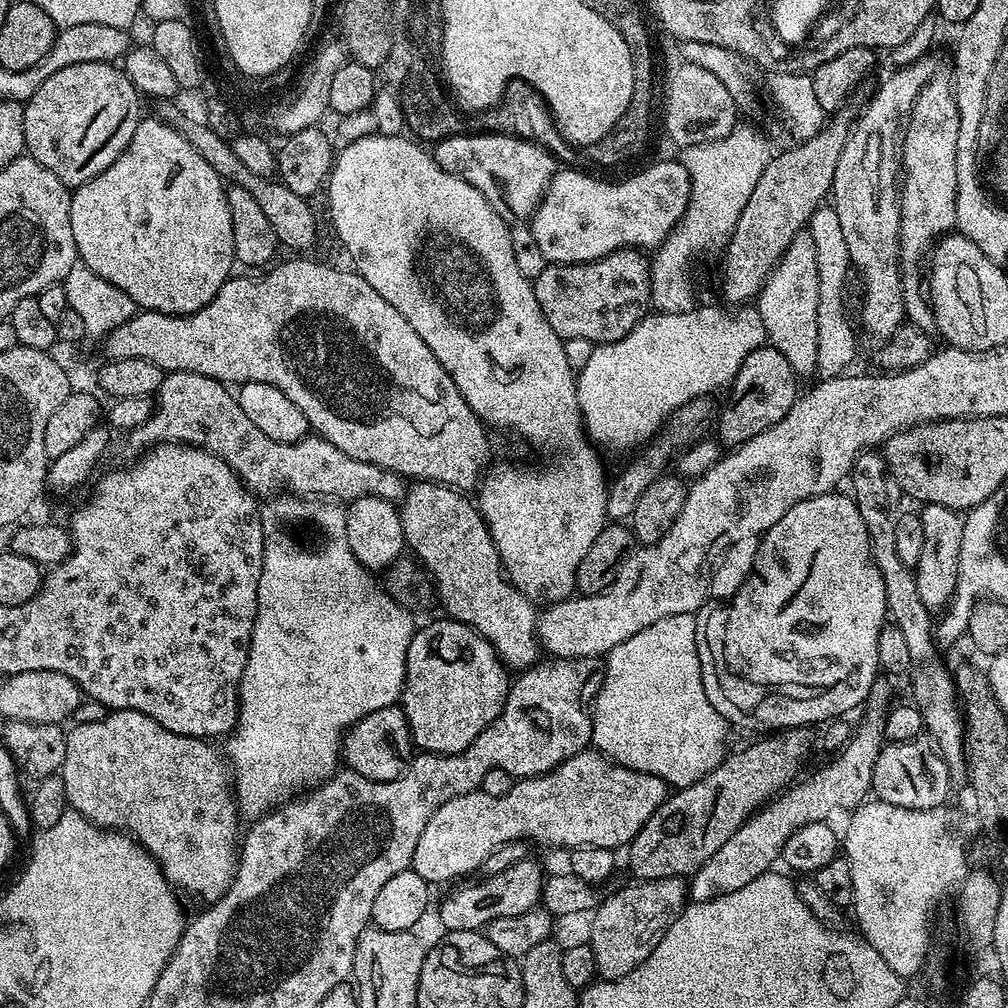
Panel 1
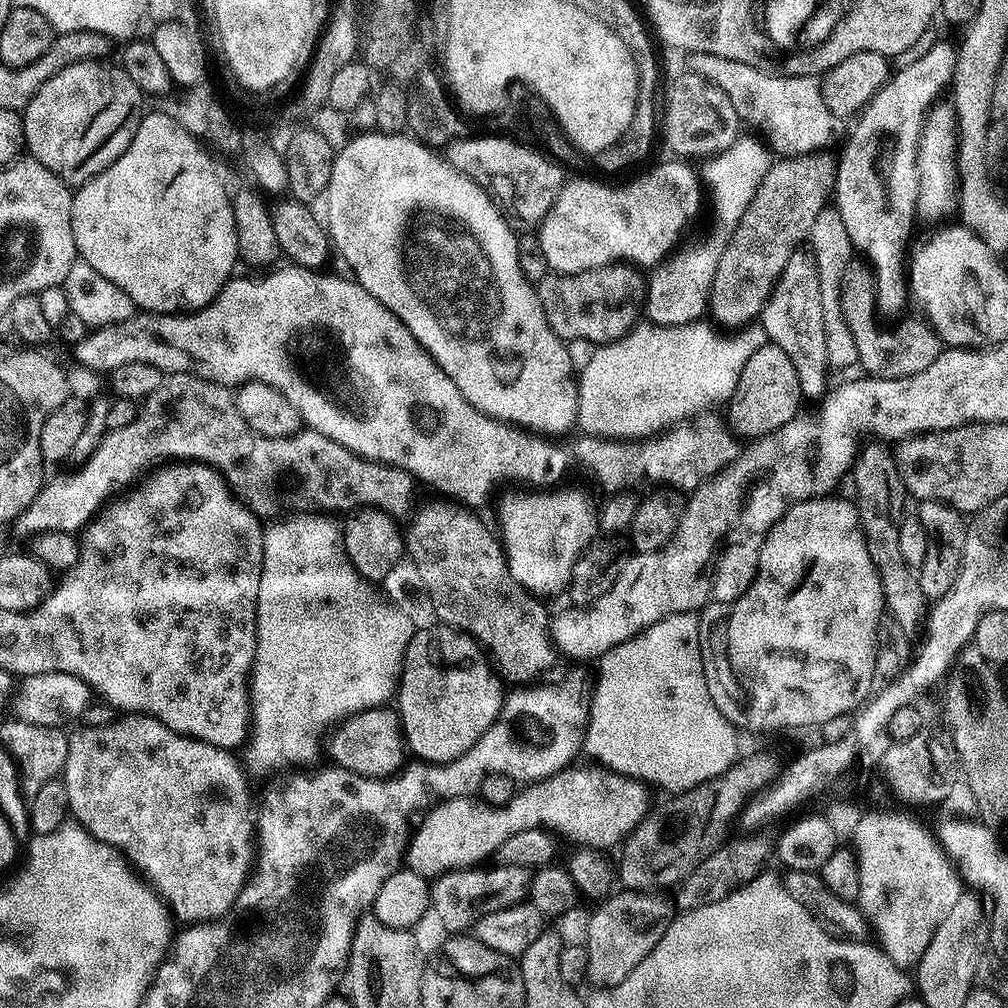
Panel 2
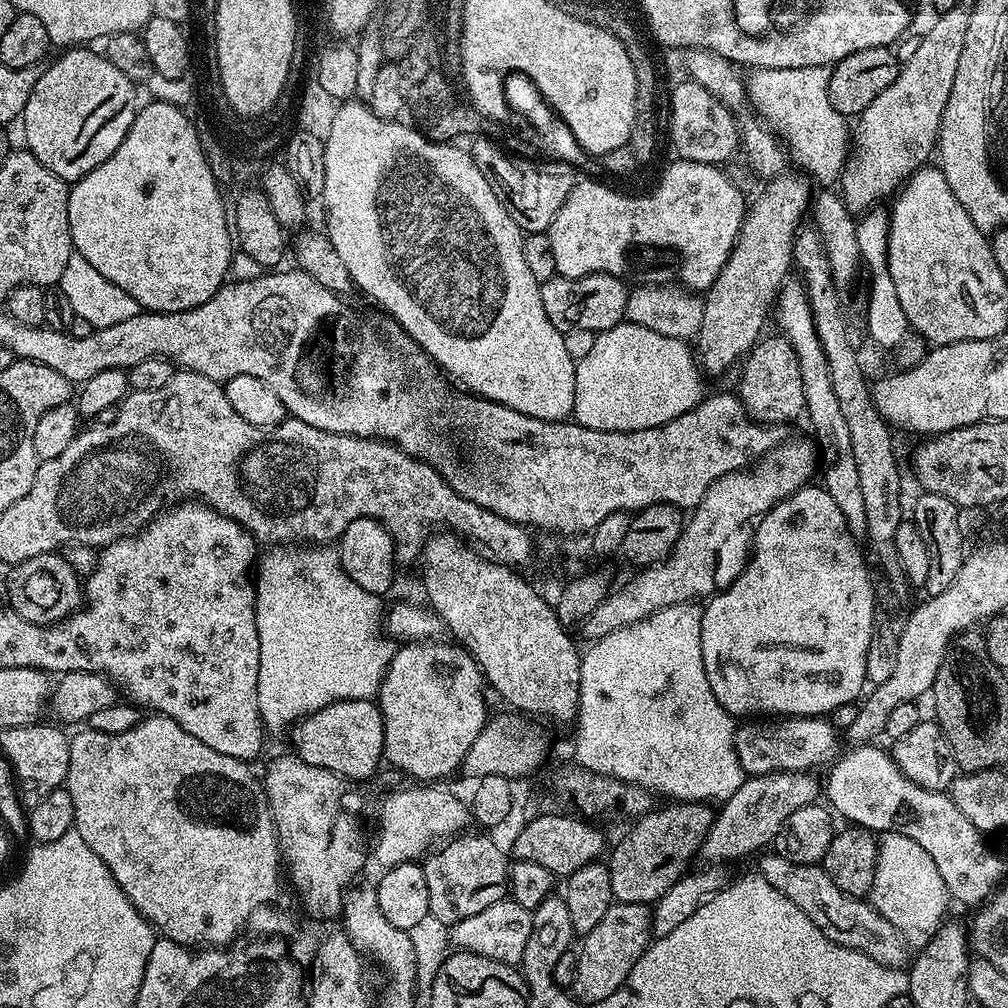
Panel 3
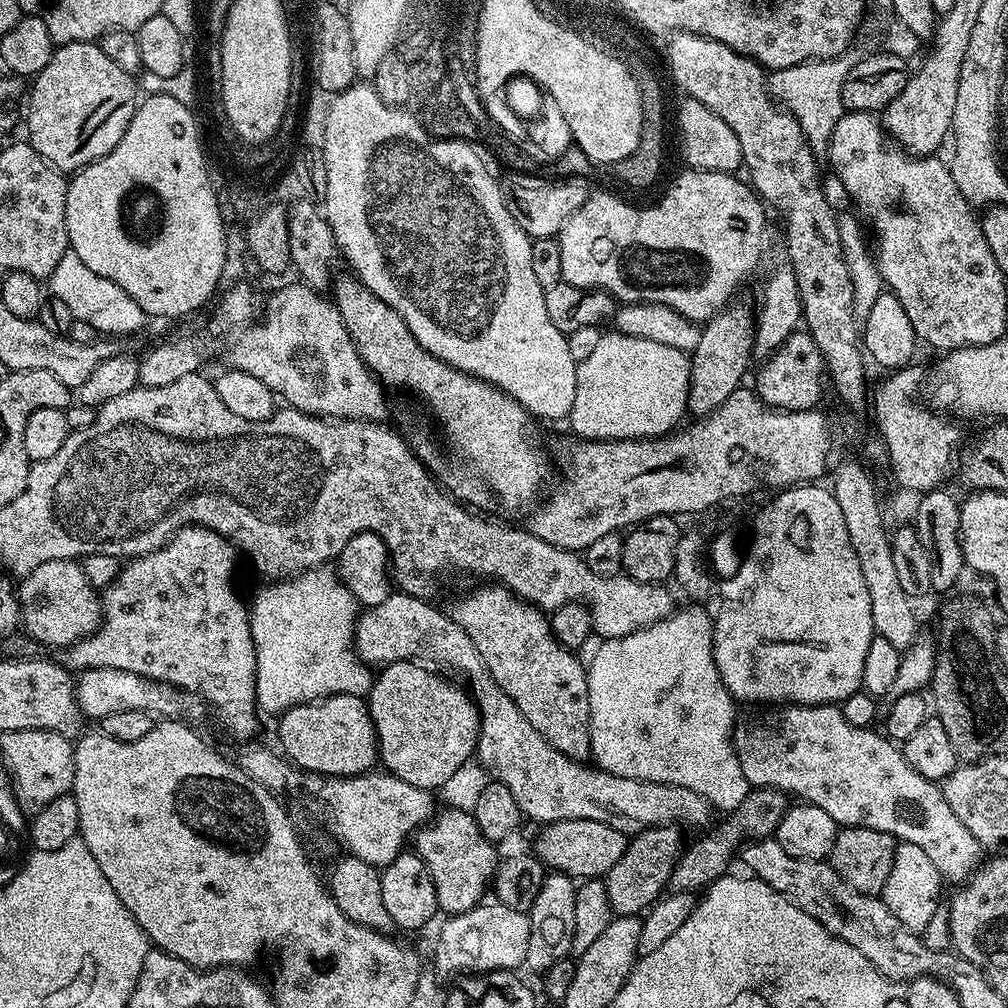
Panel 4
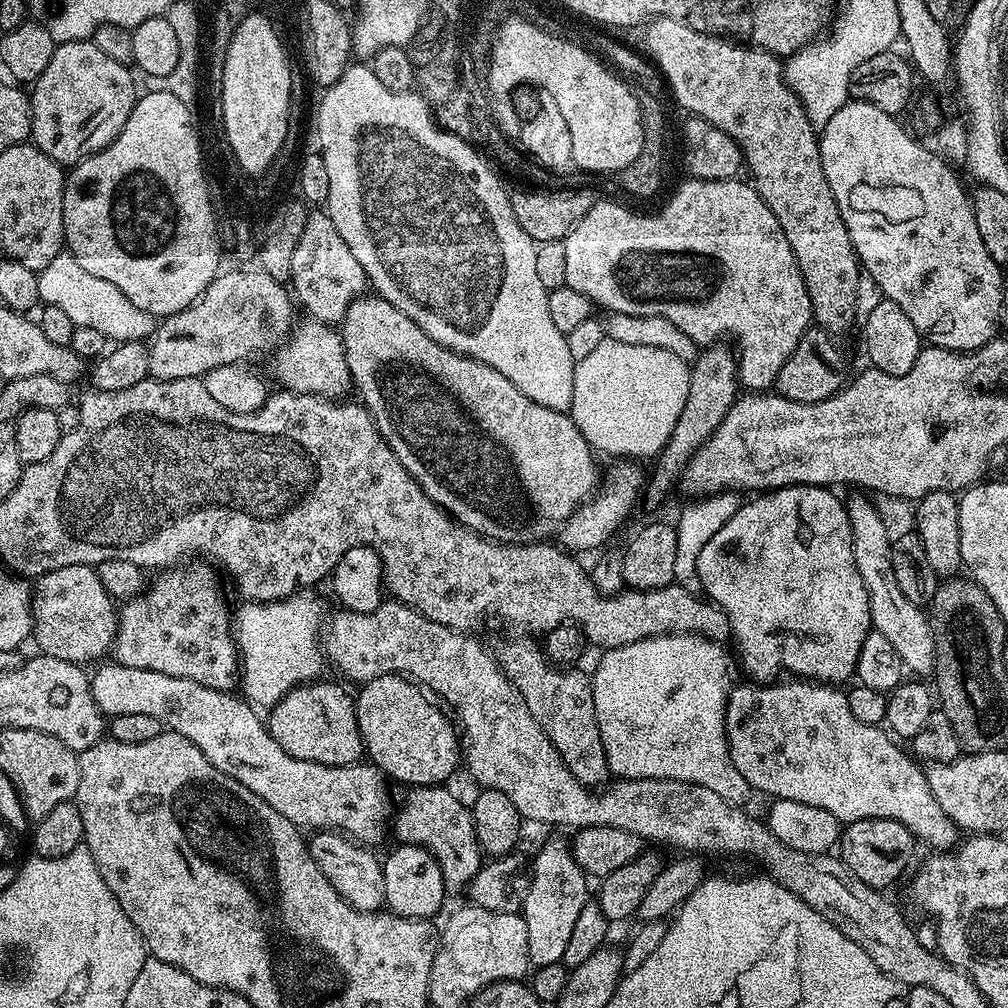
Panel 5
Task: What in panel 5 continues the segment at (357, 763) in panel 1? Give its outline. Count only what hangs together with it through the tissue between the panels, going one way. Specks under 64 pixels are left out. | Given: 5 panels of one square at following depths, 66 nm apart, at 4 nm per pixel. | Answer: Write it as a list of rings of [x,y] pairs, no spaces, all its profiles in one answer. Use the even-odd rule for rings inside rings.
[[[320,683],[299,684],[272,705],[266,716],[268,732],[286,754],[299,760],[326,766],[355,764],[365,755],[365,750],[353,697],[336,684]]]

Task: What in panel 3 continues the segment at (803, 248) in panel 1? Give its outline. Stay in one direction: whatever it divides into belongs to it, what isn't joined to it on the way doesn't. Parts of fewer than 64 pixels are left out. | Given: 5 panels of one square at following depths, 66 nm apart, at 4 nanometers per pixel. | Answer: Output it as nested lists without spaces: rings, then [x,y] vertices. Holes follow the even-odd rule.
[[[785,283],[780,290],[778,303],[774,308],[774,316],[780,319],[779,331],[790,342],[790,346],[798,354],[798,364],[802,366],[802,384],[804,386],[804,406],[806,420],[812,423],[816,431],[818,452],[822,457],[822,486],[834,498],[838,510],[842,510],[842,518],[846,518],[846,526],[857,538],[867,537],[868,515],[866,501],[862,498],[862,481],[858,474],[858,462],[854,460],[850,446],[850,426],[838,406],[838,398],[834,398],[834,386],[830,386],[830,366],[826,354],[822,350],[822,342],[818,338],[818,330],[814,324],[814,314],[810,310],[808,295],[803,283]]]

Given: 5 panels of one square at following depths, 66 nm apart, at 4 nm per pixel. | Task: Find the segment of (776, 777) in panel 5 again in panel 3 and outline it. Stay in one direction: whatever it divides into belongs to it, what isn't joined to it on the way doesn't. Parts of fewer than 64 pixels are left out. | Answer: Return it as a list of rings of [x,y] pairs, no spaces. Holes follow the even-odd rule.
[[[785,716],[756,718],[736,730],[736,753],[749,777],[771,772],[805,772],[828,764],[839,746],[838,729],[831,719],[818,716]],[[875,743],[857,744],[849,747],[849,752],[842,753],[833,762],[832,769],[828,772],[828,786],[826,782],[826,796],[828,792],[829,800],[827,803],[830,805],[831,811],[837,817],[845,816],[848,819],[845,821],[849,825],[867,828],[873,834],[901,832],[906,834],[906,838],[914,838],[914,842],[918,842],[918,846],[922,846],[922,850],[926,850],[926,854],[930,854],[930,858],[934,858],[934,862],[938,866],[938,874],[942,874],[942,882],[946,882],[949,897],[955,903],[957,900],[960,904],[973,903],[972,905],[975,905],[977,902],[989,899],[1001,883],[999,880],[1004,876],[1004,864],[984,845],[985,837],[976,829],[974,822],[970,822],[970,818],[966,818],[966,814],[962,814],[958,810],[958,806],[948,792],[926,790],[922,786],[910,782],[906,778],[906,774],[902,774],[902,770],[898,770],[896,761],[892,759],[891,755],[885,749],[883,752],[882,749],[876,747]],[[956,839],[968,839],[964,848],[969,852],[969,864],[966,857],[956,853]]]

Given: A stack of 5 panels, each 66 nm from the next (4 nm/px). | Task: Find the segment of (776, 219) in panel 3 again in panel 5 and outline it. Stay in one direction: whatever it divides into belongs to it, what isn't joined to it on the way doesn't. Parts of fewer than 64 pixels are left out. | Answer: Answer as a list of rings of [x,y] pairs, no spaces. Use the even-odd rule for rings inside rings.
[[[717,342],[705,347],[690,364],[690,390],[686,394],[686,406],[682,406],[682,414],[678,414],[678,422],[674,426],[671,438],[660,455],[655,457],[656,464],[652,476],[647,479],[642,489],[642,504],[648,508],[656,508],[677,487],[684,467],[699,448],[718,430],[722,418],[734,406],[738,399],[738,356],[731,347],[723,348],[723,343]]]

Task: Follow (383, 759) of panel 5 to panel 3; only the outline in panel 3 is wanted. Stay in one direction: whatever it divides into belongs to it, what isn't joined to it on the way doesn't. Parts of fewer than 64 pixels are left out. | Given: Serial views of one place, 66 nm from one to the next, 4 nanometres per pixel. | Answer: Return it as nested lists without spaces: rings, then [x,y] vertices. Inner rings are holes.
[[[404,642],[395,649],[391,663],[388,664],[388,673],[384,676],[383,683],[380,684],[378,693],[378,703],[380,713],[384,716],[384,747],[387,763],[392,763],[400,772],[405,772],[408,776],[413,776],[416,782],[440,782],[443,776],[448,776],[457,767],[463,765],[464,760],[468,757],[468,752],[474,746],[478,734],[482,734],[485,724],[490,720],[488,714],[488,700],[484,697],[486,693],[486,681],[484,673],[481,672],[476,660],[469,654],[468,649],[459,643],[436,644],[440,642]]]

